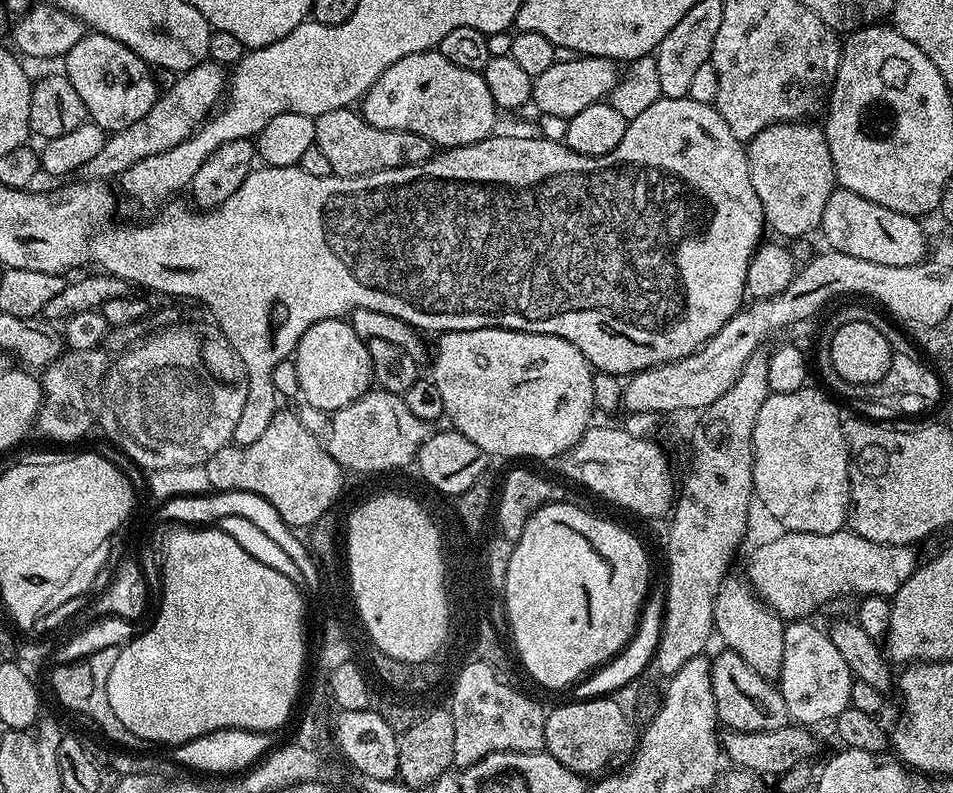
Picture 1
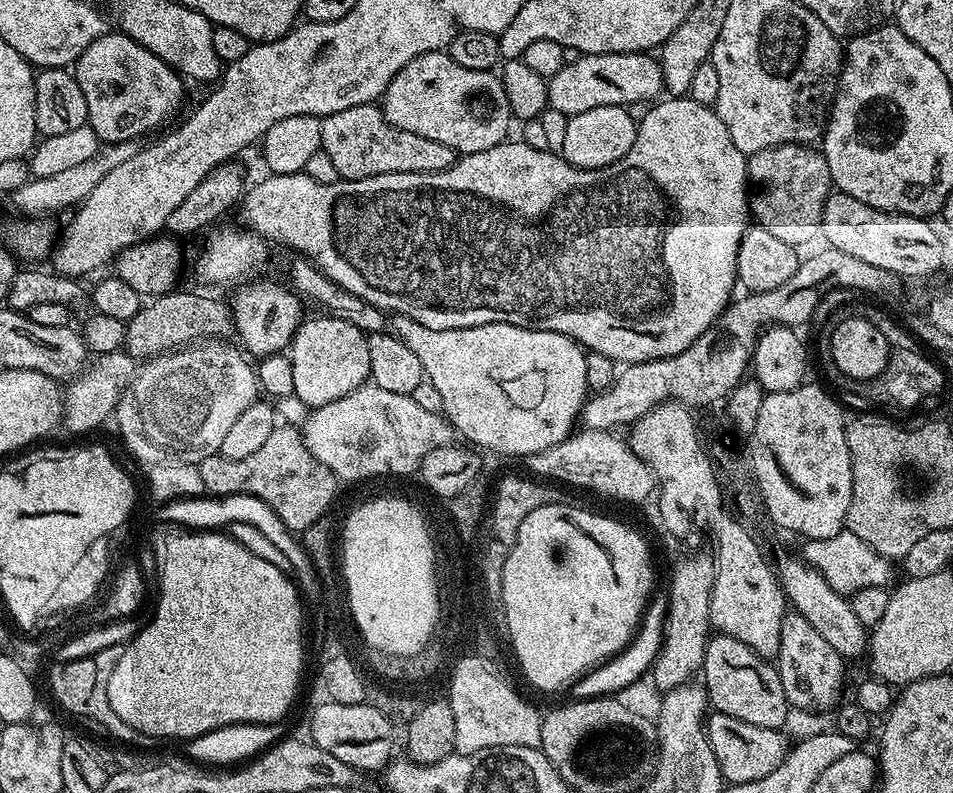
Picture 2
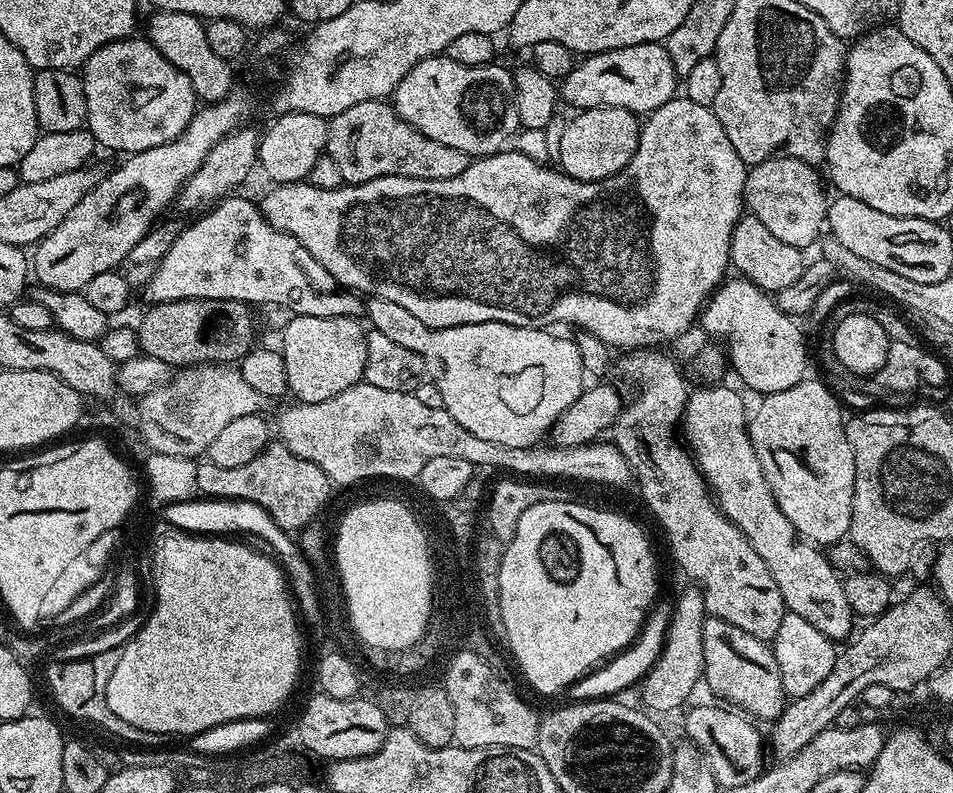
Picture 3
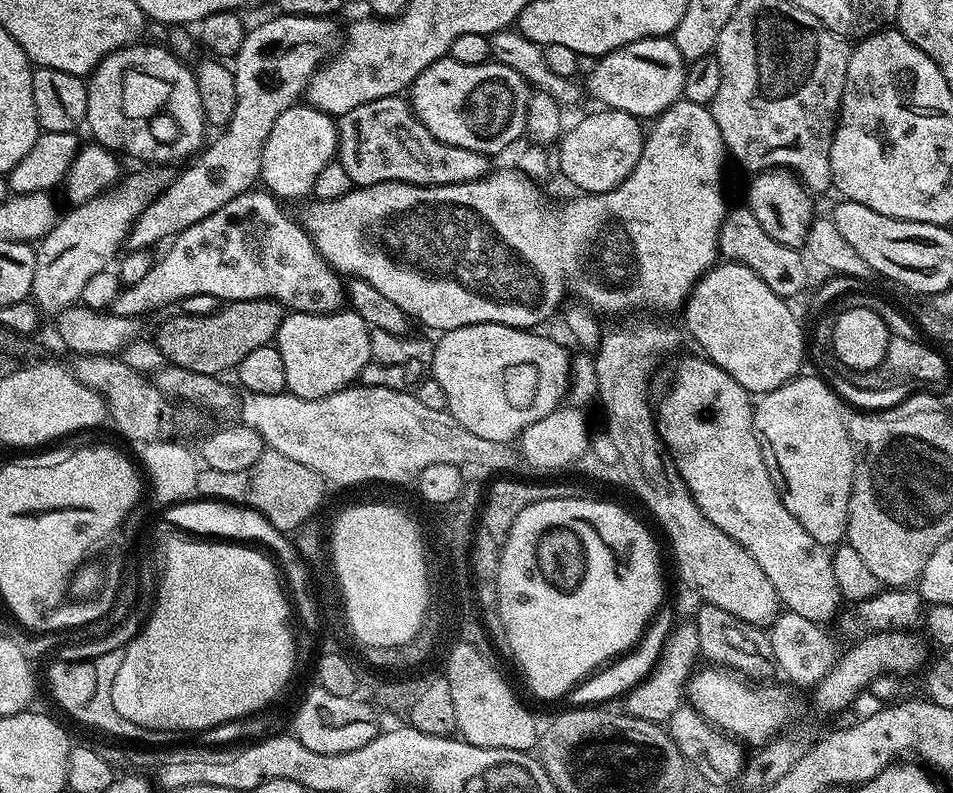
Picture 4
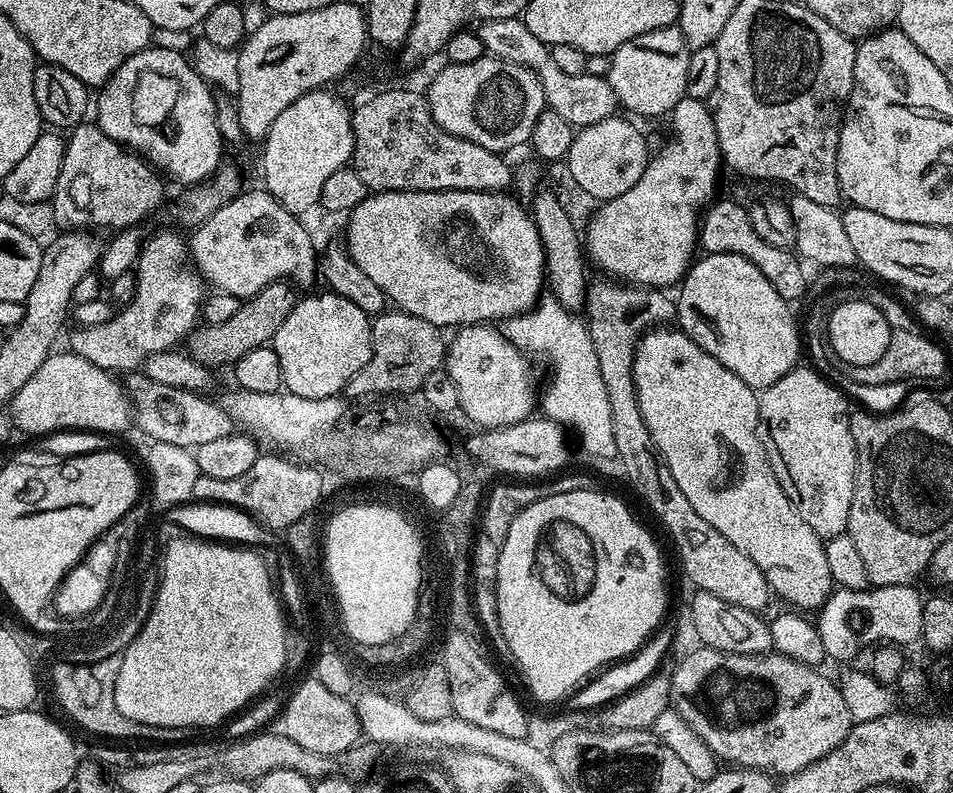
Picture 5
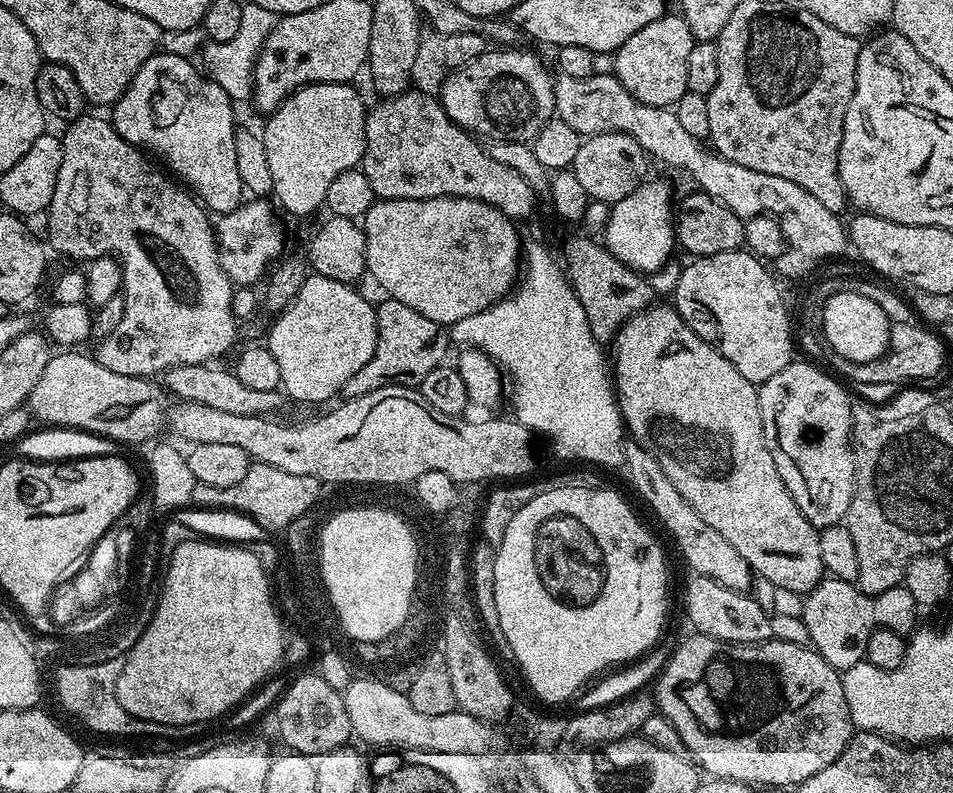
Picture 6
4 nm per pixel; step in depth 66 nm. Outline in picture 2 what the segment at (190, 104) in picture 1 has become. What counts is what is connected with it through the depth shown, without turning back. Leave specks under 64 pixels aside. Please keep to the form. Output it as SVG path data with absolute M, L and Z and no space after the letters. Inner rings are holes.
M135 140L118 142L117 144L101 143L100 149L94 154L94 158L83 160L79 164L68 168L65 171L54 174L51 178L30 178L26 186L18 186L18 190L10 193L10 200L14 207L20 211L19 215L24 218L52 218L55 212L67 213L75 209L110 174L110 170L115 170L117 166L122 166L129 158L134 158L138 144Z

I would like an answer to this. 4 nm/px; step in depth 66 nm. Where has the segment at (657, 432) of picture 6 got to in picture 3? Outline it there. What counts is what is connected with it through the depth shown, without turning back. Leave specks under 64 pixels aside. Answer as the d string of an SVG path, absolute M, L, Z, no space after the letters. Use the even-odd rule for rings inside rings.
M700 386L691 393L688 404L684 407L682 417L682 440L691 457L696 462L696 467L704 476L704 483L708 485L715 501L720 506L720 513L726 517L758 550L758 558L766 562L766 570L774 574L774 582L778 582L778 590L784 599L785 609L798 614L810 622L810 626L822 630L826 638L833 642L844 642L853 635L852 620L854 613L850 602L846 602L846 590L841 573L827 555L824 556L817 545L803 539L799 532L790 526L790 522L782 510L778 510L778 502L774 502L774 494L764 477L762 462L750 442L748 433L749 417L744 416L744 400L732 388L716 388L720 386Z

